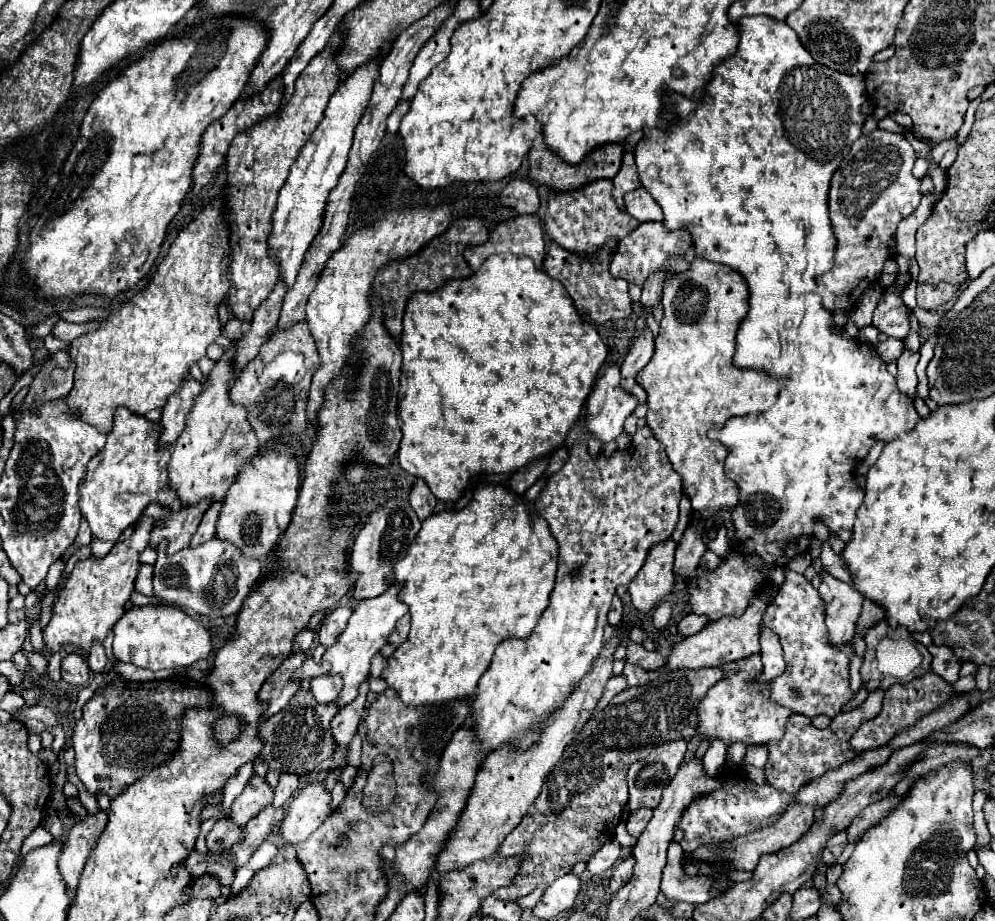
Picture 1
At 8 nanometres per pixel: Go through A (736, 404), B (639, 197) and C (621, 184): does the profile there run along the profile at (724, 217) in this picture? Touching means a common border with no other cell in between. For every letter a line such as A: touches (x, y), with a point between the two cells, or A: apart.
A: touches (740, 369)
B: touches (654, 200)
C: touches (636, 168)

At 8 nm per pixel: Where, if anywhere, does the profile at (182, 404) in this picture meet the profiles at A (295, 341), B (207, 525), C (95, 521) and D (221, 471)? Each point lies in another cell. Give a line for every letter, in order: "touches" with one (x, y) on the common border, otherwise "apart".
A: apart
B: apart
C: touches (158, 439)
D: touches (187, 417)

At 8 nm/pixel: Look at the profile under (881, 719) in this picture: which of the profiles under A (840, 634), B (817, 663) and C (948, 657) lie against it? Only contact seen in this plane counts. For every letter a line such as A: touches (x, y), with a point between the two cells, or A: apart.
A: apart
B: apart
C: touches (941, 677)

